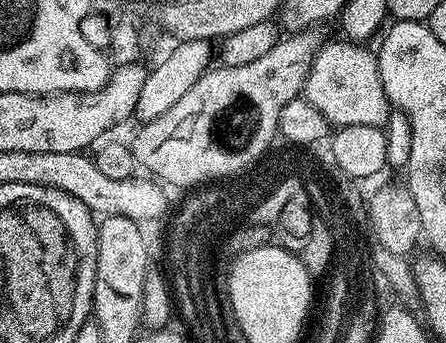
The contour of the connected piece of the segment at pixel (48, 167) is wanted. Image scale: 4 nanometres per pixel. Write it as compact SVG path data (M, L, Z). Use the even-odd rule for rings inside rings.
M20 152L32 160L32 166L26 164L24 178L19 178L18 184L38 184L58 188L86 204L93 215L107 216L121 214L133 218L136 222L147 224L164 214L168 206L168 198L164 195L165 187L149 180L147 177L133 176L122 180L110 180L110 176L98 172L95 161L87 153L77 152ZM152 181L152 182L147 182ZM160 185L160 186L155 186Z

